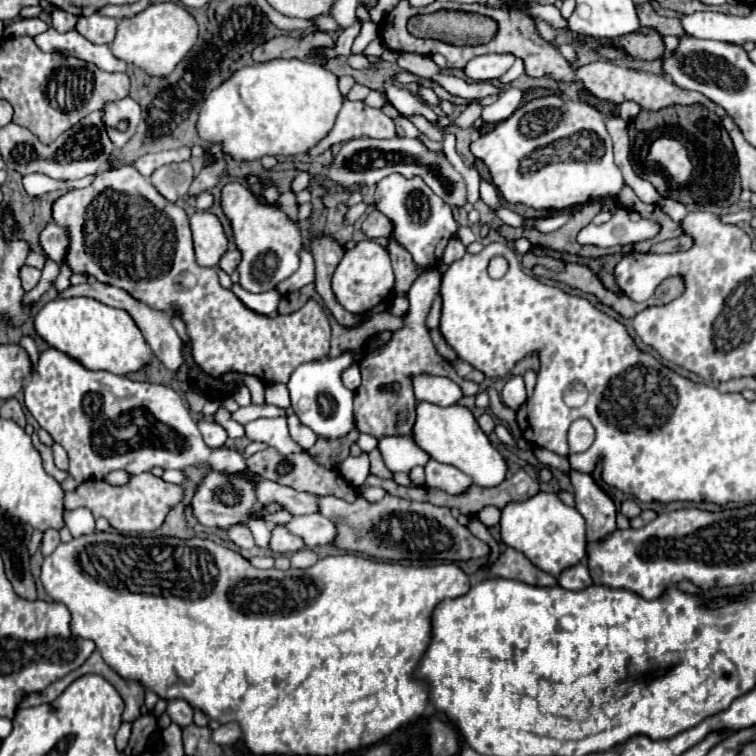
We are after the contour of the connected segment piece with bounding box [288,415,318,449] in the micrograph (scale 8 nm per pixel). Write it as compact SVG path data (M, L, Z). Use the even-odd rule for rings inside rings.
M288 415L288 427L290 427L292 439L294 439L298 445L302 445L304 449L310 449L310 447L314 445L314 441L318 439L318 437L314 435L314 431L310 431L310 427L306 427L306 425L302 425L302 423L298 421L296 415Z

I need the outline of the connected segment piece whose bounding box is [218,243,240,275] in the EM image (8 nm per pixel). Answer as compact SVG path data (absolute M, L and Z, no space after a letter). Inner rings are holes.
M230 243L230 245L228 245L228 251L226 251L226 255L220 259L218 267L230 275L230 273L233 273L236 270L239 263L240 251L234 247L234 243Z

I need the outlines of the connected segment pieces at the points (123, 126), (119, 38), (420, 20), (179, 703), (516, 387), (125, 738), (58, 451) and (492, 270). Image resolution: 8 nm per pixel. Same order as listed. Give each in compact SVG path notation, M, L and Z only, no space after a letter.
M124 97L106 105L104 113L104 123L110 139L118 149L122 149L134 137L134 131L140 123L140 105L132 97Z
M164 1L148 5L142 13L134 17L120 19L110 49L118 59L134 63L136 67L142 67L150 75L166 77L194 47L196 37L198 37L198 25L194 17L186 11L186 7L172 1Z
M436 11L408 21L414 37L438 39L452 45L484 45L498 33L498 23L486 15L464 11Z
M172 699L172 701L168 701L166 713L170 715L170 719L172 719L174 723L178 723L180 727L186 727L186 725L192 723L194 709L192 709L190 703L186 703L184 699Z
M510 377L502 389L502 403L512 411L518 411L518 407L522 407L524 401L526 401L526 389L522 377Z
M124 721L122 727L116 733L116 747L118 747L118 751L124 751L126 749L128 741L130 741L130 733L132 733L132 723Z
M54 445L52 449L54 449L54 463L56 463L56 467L62 469L62 471L68 471L68 455L66 455L64 447L62 445Z
M497 256L491 259L488 265L488 273L492 278L503 277L508 270L508 262L502 256Z

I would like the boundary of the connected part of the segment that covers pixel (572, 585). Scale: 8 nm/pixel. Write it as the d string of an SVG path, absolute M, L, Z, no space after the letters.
M586 563L566 567L566 571L562 571L562 575L556 577L556 581L560 587L570 589L570 591L580 591L580 589L586 589L588 585L592 585L592 579L588 579Z

